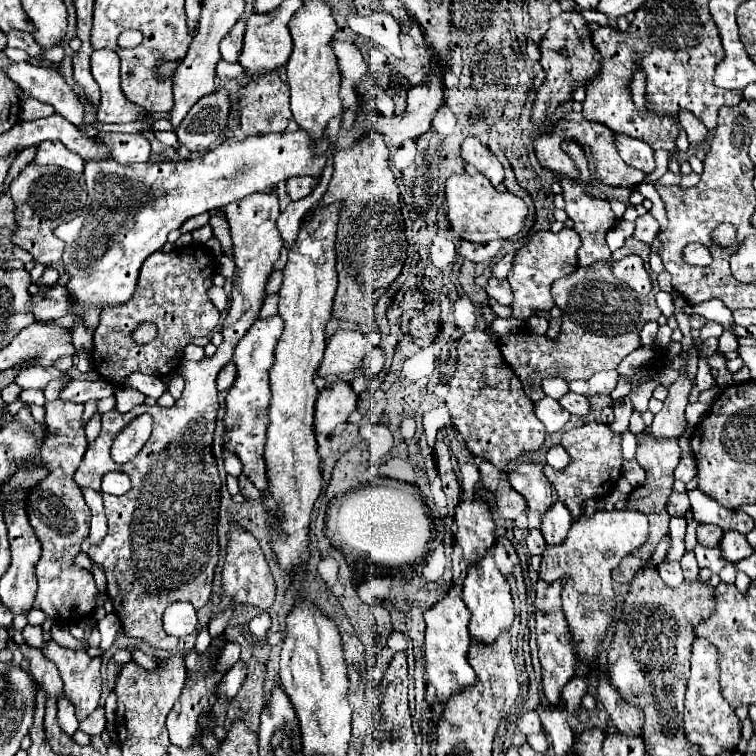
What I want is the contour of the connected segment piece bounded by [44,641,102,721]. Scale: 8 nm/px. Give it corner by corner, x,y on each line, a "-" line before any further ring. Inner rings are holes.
48,641
44,655
54,661
64,679
64,695
76,707
78,721
86,719
100,701
100,657
92,657
84,650
66,649

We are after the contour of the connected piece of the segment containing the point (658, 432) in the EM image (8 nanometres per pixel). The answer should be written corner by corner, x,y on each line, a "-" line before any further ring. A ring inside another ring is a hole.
680,373
678,379
668,387
668,397
660,413
654,415
650,431
656,437
678,437
686,427
684,409
688,405
688,395
694,387
694,379
688,373

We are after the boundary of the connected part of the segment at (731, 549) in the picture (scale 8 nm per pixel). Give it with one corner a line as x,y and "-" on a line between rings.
726,531
720,541
720,549
722,549
724,559
728,559
732,563
754,553
754,548
746,541
746,535
742,535
738,531

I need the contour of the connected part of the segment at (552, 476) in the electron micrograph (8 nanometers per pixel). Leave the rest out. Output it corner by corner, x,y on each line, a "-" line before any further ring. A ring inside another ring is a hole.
596,421
562,433
562,447
568,451
570,463
562,471
556,471
546,465
544,475
556,489
558,499
562,499
562,503
566,503
566,507
574,519
584,515
582,505
588,499
604,499
608,493
614,491
616,481
622,477
622,463
624,463
620,441
622,441
622,437
614,435
610,431
610,425
596,423

